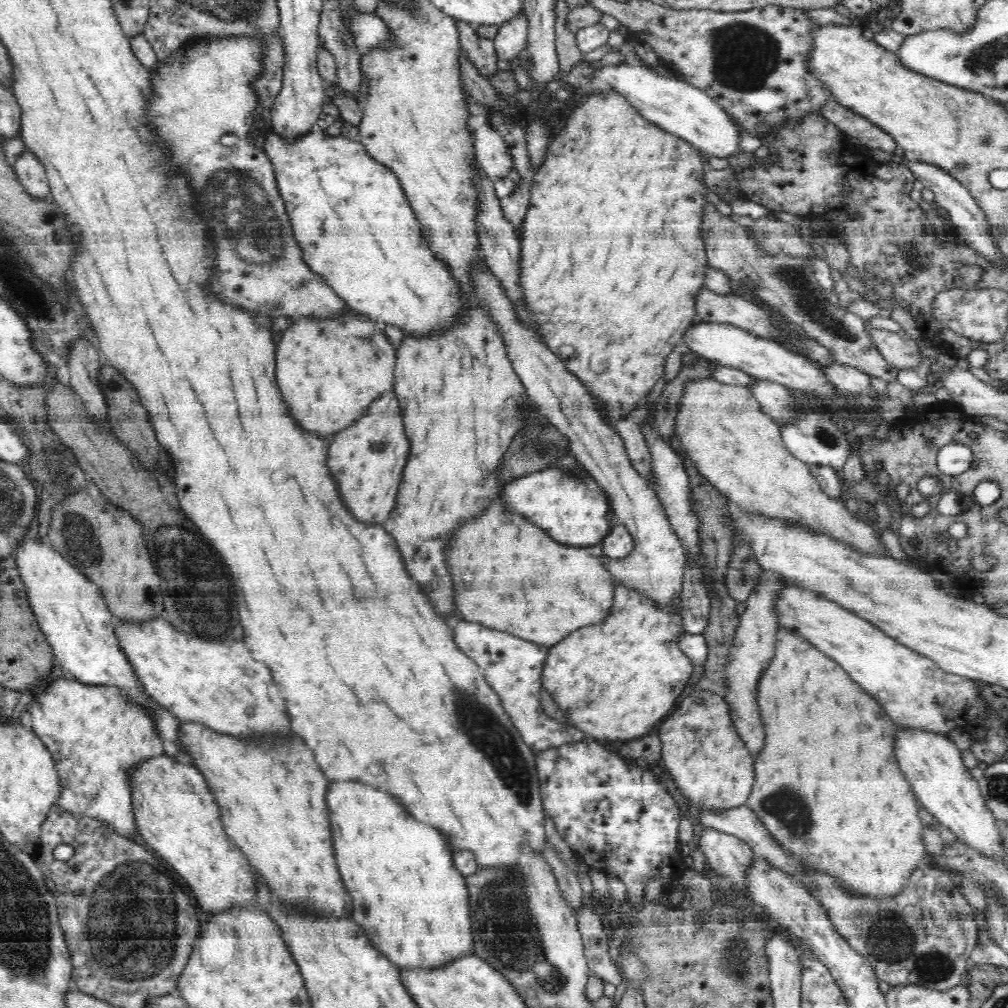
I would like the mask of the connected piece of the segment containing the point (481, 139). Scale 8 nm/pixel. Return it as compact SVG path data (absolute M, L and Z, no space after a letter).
M481 124L473 130L473 135L477 164L483 173L493 181L508 178L510 170L514 170L514 156L500 132L488 124Z

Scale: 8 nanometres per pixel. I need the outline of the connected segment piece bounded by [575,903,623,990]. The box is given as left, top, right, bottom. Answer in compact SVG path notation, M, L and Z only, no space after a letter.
M586 903L575 912L575 917L583 940L589 970L621 990L623 976L621 975L621 969L618 967L618 962L613 961L608 954L610 938L603 929L602 919Z

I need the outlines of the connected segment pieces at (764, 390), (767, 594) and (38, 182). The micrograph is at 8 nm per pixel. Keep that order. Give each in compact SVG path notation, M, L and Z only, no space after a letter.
M758 378L748 388L761 405L761 410L772 417L779 425L788 424L800 415L798 404L794 402L795 396L790 394L790 390L781 384Z
M763 569L760 574L759 584L751 591L751 595L745 600L747 606L743 614L739 616L737 633L728 652L728 664L726 664L726 681L724 697L729 703L732 713L734 728L744 741L750 755L757 758L765 747L764 725L761 721L759 706L757 703L757 686L759 676L763 669L770 664L771 657L775 653L775 644L778 634L777 599L780 592L787 586L780 573L770 573Z
M24 150L16 159L13 168L20 184L32 198L48 200L52 197L45 168L30 151Z

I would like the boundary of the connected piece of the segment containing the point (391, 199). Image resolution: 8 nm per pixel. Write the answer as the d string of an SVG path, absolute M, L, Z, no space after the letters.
M317 128L292 140L271 132L263 147L274 167L277 187L302 251L303 263L322 277L350 310L364 312L370 320L378 322L378 328L392 324L409 338L440 336L458 326L464 314L462 288L422 238L419 222L394 172L368 156L359 140L344 138L341 134L332 136Z

